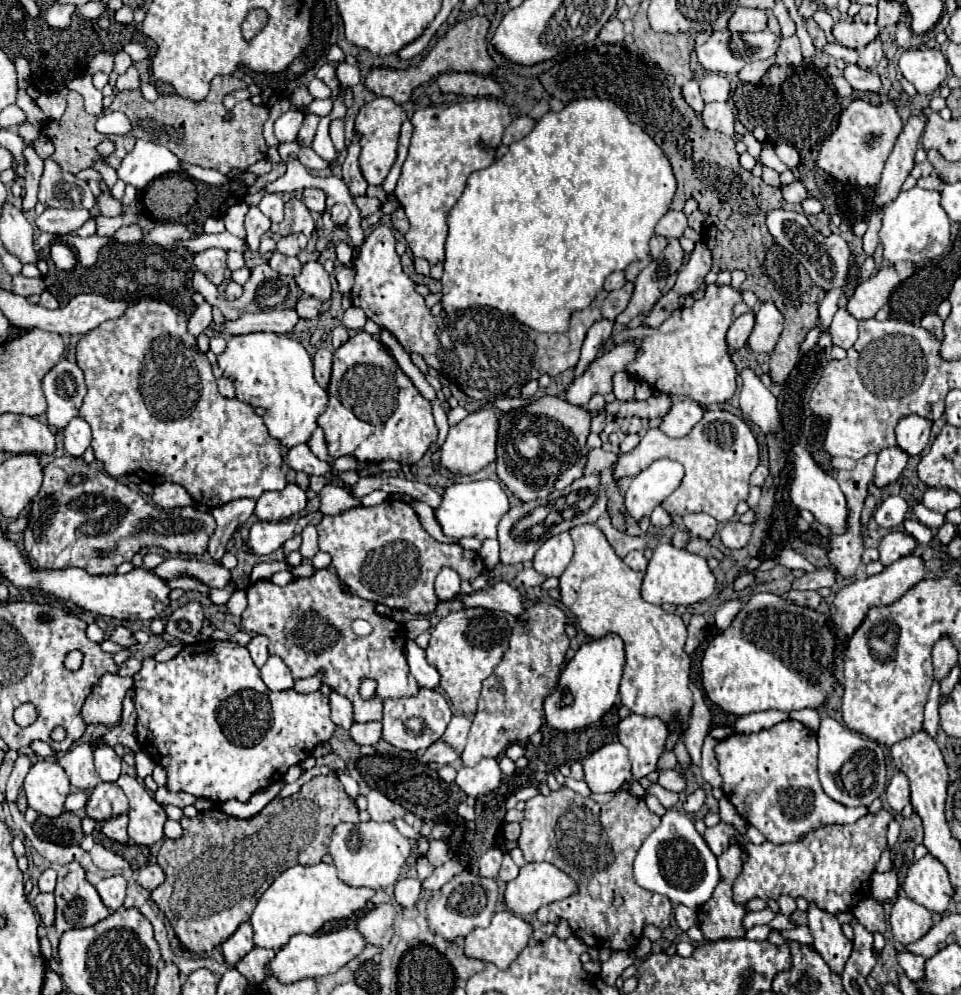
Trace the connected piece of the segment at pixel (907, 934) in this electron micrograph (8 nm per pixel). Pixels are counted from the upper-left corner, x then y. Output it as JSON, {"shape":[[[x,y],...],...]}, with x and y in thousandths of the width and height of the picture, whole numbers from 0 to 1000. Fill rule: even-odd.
{"shape":[[[935,898],[933,907],[929,909],[925,927],[931,945],[942,951],[954,947],[967,937],[967,933],[971,931],[971,921],[963,911],[950,907],[942,898]]]}

